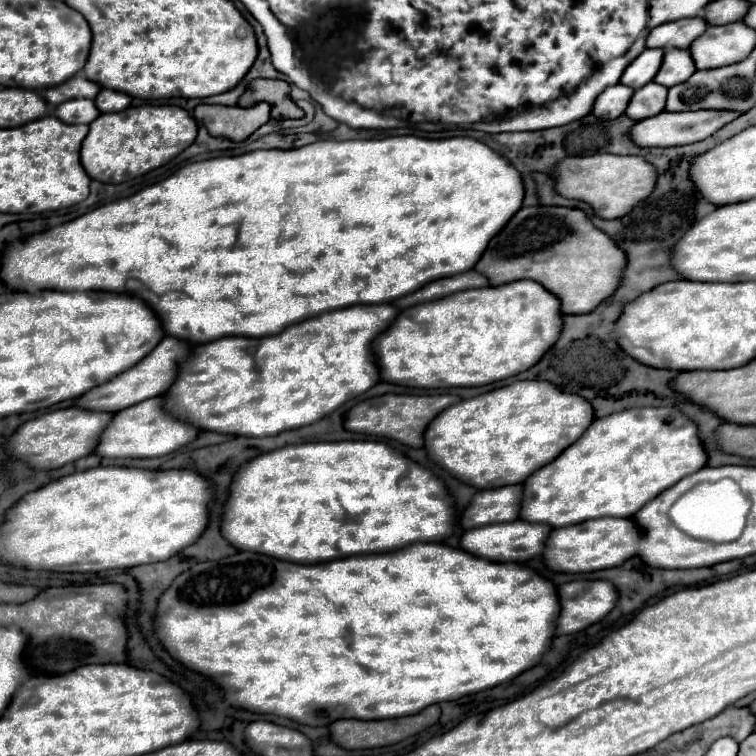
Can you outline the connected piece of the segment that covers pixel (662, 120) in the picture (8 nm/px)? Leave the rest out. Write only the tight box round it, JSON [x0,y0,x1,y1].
[629,111,737,147]

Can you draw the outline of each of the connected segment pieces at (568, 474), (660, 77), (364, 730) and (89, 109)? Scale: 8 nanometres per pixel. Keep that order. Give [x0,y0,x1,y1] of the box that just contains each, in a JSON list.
[[519,407,707,529],[653,49,697,89],[329,705,441,749],[55,99,99,123]]

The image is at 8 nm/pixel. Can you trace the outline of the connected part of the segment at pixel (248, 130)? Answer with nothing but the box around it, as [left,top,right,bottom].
[193,103,269,141]

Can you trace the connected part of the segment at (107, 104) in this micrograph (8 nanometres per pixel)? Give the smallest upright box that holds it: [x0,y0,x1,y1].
[95,89,131,113]

